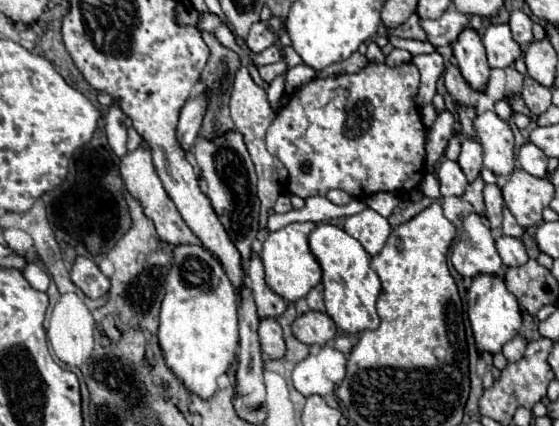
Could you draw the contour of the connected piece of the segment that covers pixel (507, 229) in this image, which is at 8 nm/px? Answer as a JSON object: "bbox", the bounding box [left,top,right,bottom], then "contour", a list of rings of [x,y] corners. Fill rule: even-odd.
{"bbox":[502,209,524,239],"contour":[[[504,209],[504,223],[502,223],[502,231],[508,235],[508,237],[516,237],[516,239],[524,239],[524,229],[516,223],[516,219],[514,219],[514,215],[508,211],[508,209]]]}

